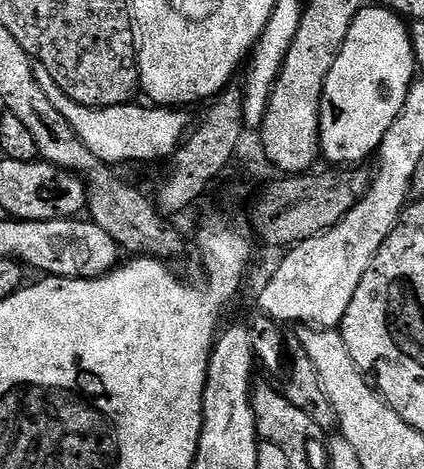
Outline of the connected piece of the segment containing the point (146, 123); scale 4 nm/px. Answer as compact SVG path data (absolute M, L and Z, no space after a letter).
M39 64L34 65L34 76L38 80L38 84L42 84L42 92L46 92L46 96L50 96L50 104L54 104L54 108L58 108L58 112L62 112L62 116L66 116L66 120L70 120L72 127L80 131L82 144L86 144L86 148L90 148L90 152L94 152L94 156L98 156L103 162L117 164L116 162L156 162L159 158L171 159L189 133L190 122L188 126L189 111L187 109L166 106L149 108L147 105L144 107L129 104L99 110L70 100L70 96L66 96L66 92L62 92L62 88L58 88L58 84L54 84L54 76L50 76L50 72L46 72L46 68L42 68Z

